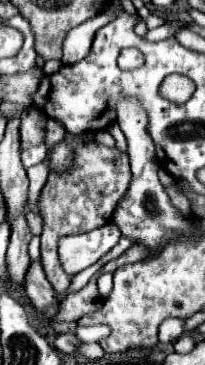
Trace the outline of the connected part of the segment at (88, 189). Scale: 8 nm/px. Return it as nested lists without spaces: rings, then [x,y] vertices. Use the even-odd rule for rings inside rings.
[[[66,133],[64,141],[70,145],[74,153],[72,165],[62,173],[52,171],[38,199],[38,209],[42,217],[42,235],[40,235],[42,267],[48,281],[54,285],[56,293],[62,293],[74,277],[68,275],[62,269],[62,263],[58,261],[58,241],[66,235],[80,235],[110,223],[118,201],[128,193],[132,181],[128,153],[120,151],[118,147],[100,145],[94,133],[82,133],[82,135]]]

